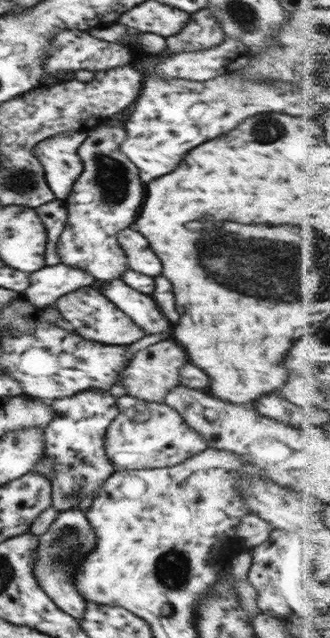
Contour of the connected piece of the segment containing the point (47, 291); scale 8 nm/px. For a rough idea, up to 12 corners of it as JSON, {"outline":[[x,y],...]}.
{"outline":[[61,262],[30,272],[22,296],[38,308],[97,284]]}

